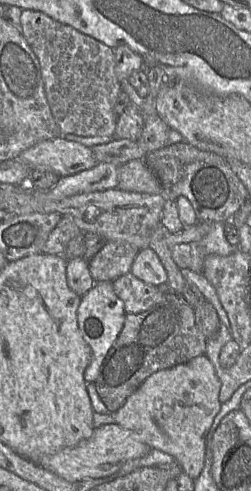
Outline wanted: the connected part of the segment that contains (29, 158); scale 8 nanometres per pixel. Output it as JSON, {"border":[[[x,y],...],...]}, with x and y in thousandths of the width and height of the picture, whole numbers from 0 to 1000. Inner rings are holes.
{"border":[[[251,279],[163,287],[84,310],[68,322],[131,342],[187,342],[235,360],[291,356],[390,334],[363,301]]]}

